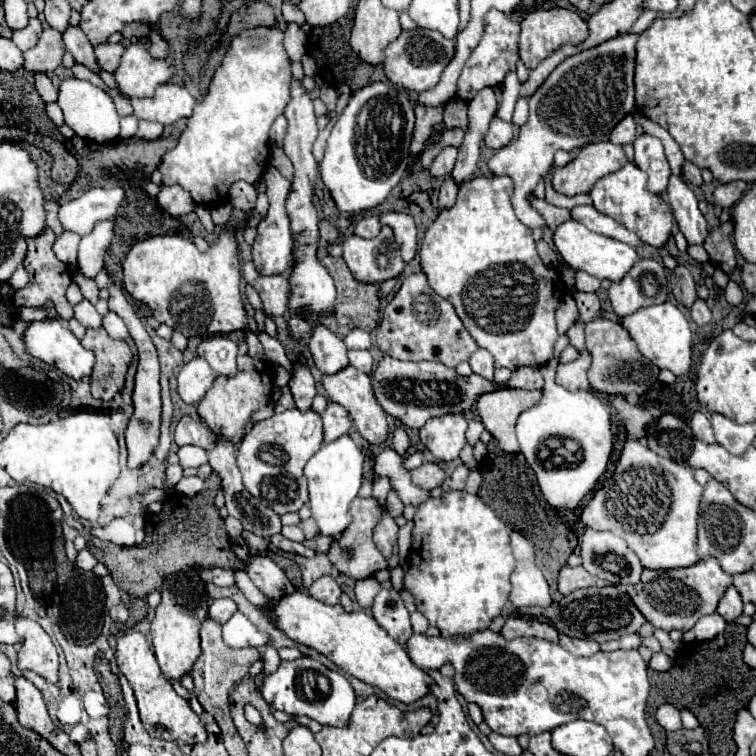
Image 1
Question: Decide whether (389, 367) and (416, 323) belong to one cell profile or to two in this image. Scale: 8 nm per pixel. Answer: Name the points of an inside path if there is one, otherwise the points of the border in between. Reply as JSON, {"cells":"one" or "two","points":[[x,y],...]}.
{"cells":"two","points":[[381,356],[387,355],[391,356],[391,358],[407,362],[437,361],[445,364],[447,368],[455,369]]}

